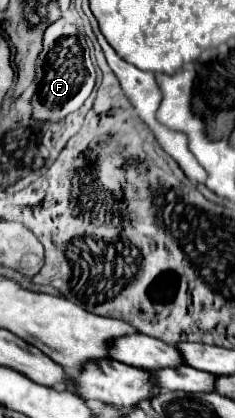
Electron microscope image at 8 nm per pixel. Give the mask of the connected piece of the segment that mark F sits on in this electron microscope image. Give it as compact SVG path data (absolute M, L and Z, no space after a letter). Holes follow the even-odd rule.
M61 17L45 31L43 51L37 59L37 81L39 91L37 91L37 103L33 105L33 117L39 121L65 119L69 113L77 111L93 91L95 69L91 65L91 59L85 59L85 49L77 41L75 25L69 23L67 17ZM77 63L89 63L89 65L77 65Z

